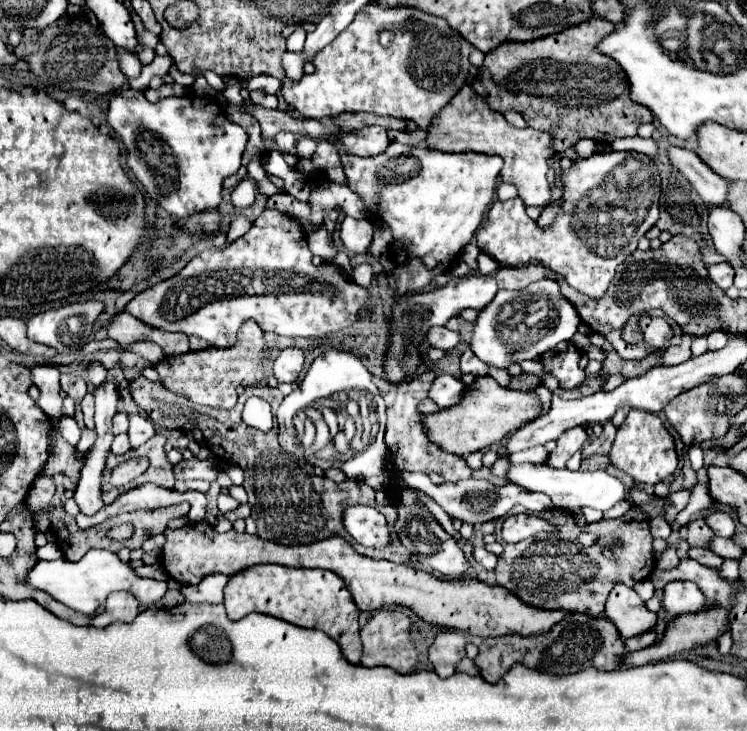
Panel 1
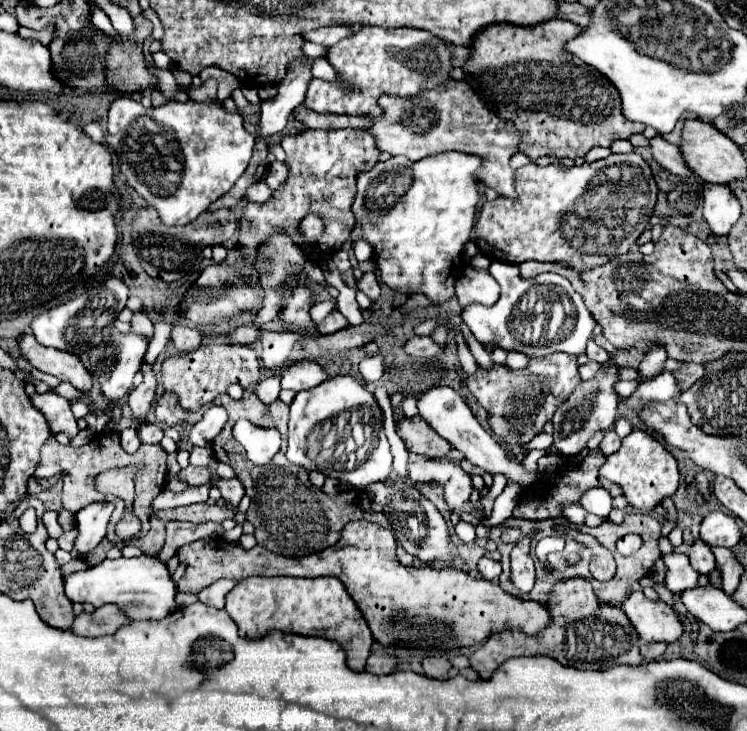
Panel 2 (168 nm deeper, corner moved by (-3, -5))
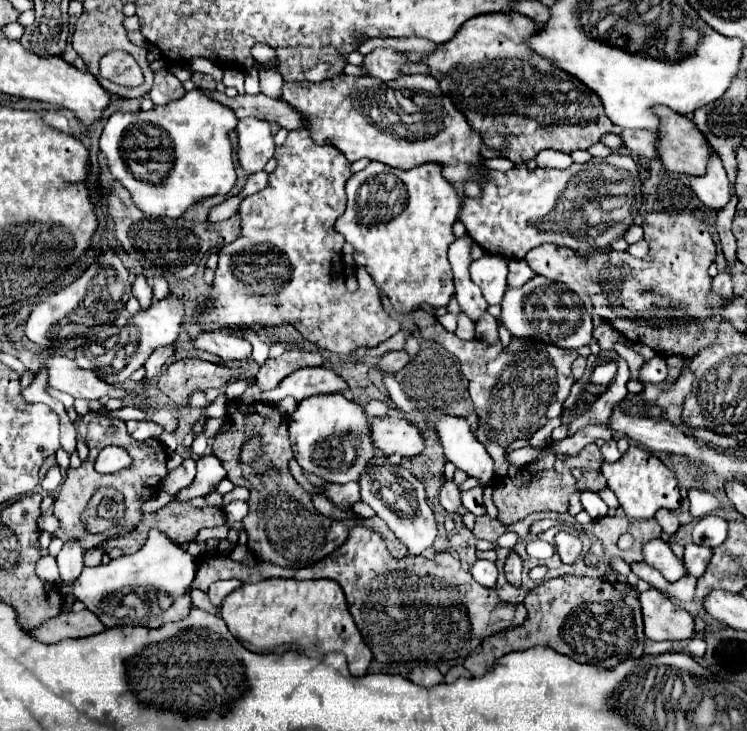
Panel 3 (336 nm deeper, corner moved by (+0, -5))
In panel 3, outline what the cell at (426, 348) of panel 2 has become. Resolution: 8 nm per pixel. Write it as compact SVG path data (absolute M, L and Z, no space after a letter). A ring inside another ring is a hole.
M398 350L398 352L388 352L384 354L384 358L378 362L380 370L390 370L390 372L398 372L400 368L404 368L410 362L410 354L406 350Z

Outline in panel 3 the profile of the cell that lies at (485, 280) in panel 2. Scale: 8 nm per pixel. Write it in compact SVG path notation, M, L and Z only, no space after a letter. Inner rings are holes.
M484 254L480 260L474 260L470 266L472 282L482 290L488 304L500 304L506 288L506 268L508 260L502 256Z

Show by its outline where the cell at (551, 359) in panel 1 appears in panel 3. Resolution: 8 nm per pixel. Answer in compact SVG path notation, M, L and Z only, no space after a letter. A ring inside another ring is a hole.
M416 310L414 322L420 328L420 334L424 340L432 340L442 344L448 352L452 352L460 364L462 374L468 380L468 392L474 402L476 414L480 418L480 424L476 428L478 440L486 446L488 454L492 456L496 468L494 478L500 480L508 470L506 454L524 448L530 440L530 436L542 428L548 420L558 418L562 412L562 402L566 400L574 378L570 372L572 362L578 358L576 350L564 350L558 346L544 346L540 342L524 344L520 340L512 340L508 350L502 350L500 344L486 346L480 340L458 340L452 332L448 332L434 314L428 310ZM546 350L546 356L544 356Z

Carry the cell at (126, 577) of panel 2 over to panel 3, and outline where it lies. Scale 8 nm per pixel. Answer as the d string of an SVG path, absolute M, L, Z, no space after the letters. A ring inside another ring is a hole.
M150 530L148 542L134 554L110 560L108 564L100 564L96 568L84 568L80 578L70 584L70 596L84 602L90 612L94 612L106 628L112 626L146 626L158 628L166 622L182 620L188 614L190 602L190 584L196 574L196 558L190 556L184 548L168 540L160 530Z

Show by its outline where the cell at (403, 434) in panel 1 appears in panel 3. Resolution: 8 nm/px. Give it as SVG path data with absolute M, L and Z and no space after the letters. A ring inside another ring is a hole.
M446 482L442 486L442 490L440 490L440 504L442 504L442 508L446 512L454 514L462 506L460 496L462 496L462 490L458 488L458 484L456 482Z

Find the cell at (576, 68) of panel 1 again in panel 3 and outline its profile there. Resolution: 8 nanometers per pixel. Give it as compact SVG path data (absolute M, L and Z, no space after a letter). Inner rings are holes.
M518 12L484 14L468 20L468 24L464 24L450 42L438 46L436 52L424 58L424 64L430 68L432 76L440 80L442 92L446 96L452 96L452 102L468 116L472 128L476 128L484 136L484 140L488 140L488 148L502 146L506 136L510 136L510 146L506 148L504 158L512 160L514 164L536 158L536 154L544 148L560 150L564 154L586 150L614 128L604 112L598 94L594 94L578 78L560 72L552 62L548 62L528 46L526 40L536 36L540 30L542 24Z

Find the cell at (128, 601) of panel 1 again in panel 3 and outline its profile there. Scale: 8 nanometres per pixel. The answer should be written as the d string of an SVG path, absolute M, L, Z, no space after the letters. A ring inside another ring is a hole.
M62 612L62 616L56 616L52 620L46 620L44 626L32 630L32 636L40 642L54 644L64 638L84 638L106 630L106 626L90 612Z

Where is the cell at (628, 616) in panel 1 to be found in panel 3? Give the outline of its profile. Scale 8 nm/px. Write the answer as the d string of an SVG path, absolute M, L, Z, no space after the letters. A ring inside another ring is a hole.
M650 588L640 594L642 618L644 618L644 634L650 640L688 640L694 634L692 616L674 606L668 596L660 590Z

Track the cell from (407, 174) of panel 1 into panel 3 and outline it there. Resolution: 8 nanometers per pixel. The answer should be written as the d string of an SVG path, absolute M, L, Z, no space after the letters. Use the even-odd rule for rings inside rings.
M370 162L362 172L356 172L346 182L346 194L348 208L336 220L336 230L354 246L356 264L368 268L380 292L390 298L394 310L408 314L420 304L428 304L432 308L448 306L454 294L454 280L446 252L454 240L452 226L458 220L462 202L456 188L442 176L442 164L428 162L412 170L398 170L388 168L388 164L382 162Z

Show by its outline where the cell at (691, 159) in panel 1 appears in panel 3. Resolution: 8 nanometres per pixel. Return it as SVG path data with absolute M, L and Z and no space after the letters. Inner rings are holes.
M622 130L622 140L628 150L632 150L638 156L646 156L648 160L660 158L658 156L658 134L648 130Z

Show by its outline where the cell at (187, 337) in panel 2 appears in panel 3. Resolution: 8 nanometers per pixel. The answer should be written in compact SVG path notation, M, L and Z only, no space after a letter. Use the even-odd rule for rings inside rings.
M220 330L200 332L192 340L192 344L200 350L218 354L224 362L228 362L228 360L246 360L246 358L250 358L250 352L252 352L252 346L250 346L248 340L224 334Z

